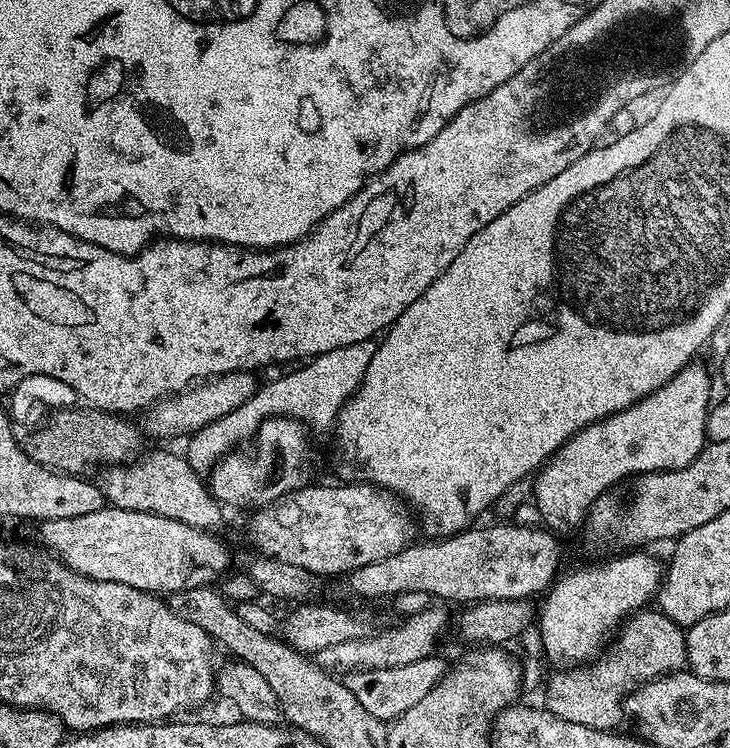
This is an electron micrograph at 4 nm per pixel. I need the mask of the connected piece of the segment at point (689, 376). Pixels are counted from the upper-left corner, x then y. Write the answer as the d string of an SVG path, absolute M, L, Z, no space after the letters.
M693 362L637 404L574 433L553 454L551 461L535 473L536 508L545 520L543 523L556 534L572 532L575 528L577 531L592 503L623 476L690 466L706 447L706 422L713 400L711 374L699 362Z

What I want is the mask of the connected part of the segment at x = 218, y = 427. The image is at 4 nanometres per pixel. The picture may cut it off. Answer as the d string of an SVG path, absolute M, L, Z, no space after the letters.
M375 339L354 342L350 346L338 346L338 350L330 350L321 356L311 357L301 363L293 372L285 376L276 376L269 384L261 383L256 392L242 406L230 410L222 418L210 422L202 430L193 432L187 441L186 455L190 466L201 474L211 473L212 467L227 452L239 448L252 439L252 435L266 422L275 416L288 416L292 420L309 422L308 420L335 421L342 406L360 389L366 370L370 366L370 358L374 358Z

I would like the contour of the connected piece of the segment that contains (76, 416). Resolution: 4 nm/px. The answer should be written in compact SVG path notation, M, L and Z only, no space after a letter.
M73 406L54 411L28 437L23 437L24 453L51 472L66 472L69 476L83 477L91 468L103 469L113 464L127 464L141 455L142 432L131 424L131 419L120 414L103 412L91 406Z

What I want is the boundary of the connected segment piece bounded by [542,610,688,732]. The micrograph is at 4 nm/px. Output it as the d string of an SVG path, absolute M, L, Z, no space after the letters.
M641 610L632 613L621 623L614 639L607 645L606 651L599 658L571 670L556 670L547 677L546 687L543 689L543 703L549 712L558 718L566 718L566 722L578 722L578 726L590 726L603 732L619 729L619 724L626 720L626 701L637 688L656 680L660 676L668 676L672 672L681 671L687 665L686 632L681 625L666 618L659 610Z

